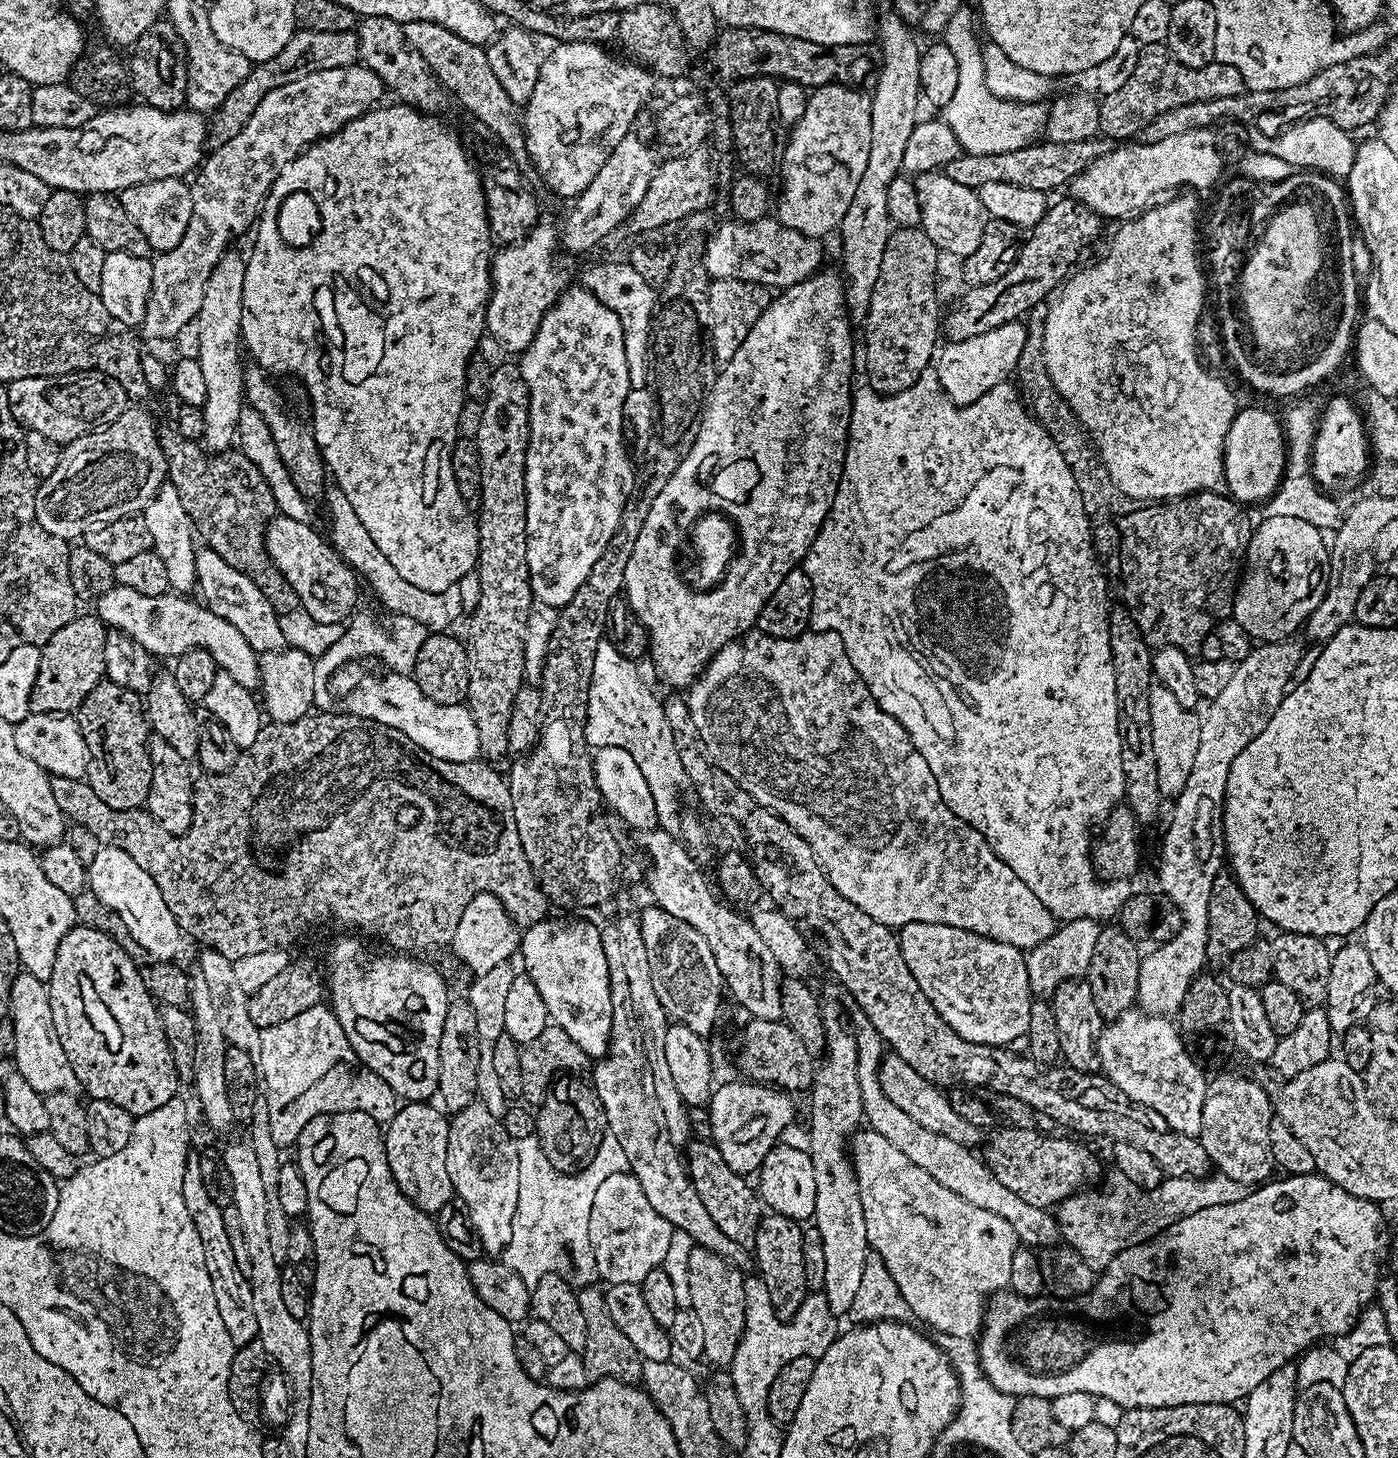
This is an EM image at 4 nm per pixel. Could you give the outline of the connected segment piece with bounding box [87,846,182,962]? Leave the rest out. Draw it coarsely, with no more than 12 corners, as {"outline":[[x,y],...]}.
{"outline":[[103,846],[88,888],[138,946],[175,961],[182,933],[154,878]]}

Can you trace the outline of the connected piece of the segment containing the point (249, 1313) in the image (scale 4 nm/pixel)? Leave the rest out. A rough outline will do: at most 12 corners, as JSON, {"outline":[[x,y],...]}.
{"outline":[[199,1159],[179,1181],[230,1342],[259,1334],[254,1294]]}

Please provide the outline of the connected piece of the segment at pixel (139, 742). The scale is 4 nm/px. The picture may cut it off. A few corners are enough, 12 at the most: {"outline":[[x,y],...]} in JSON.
{"outline":[[105,679],[78,709],[94,794],[143,809],[154,756],[141,693]]}

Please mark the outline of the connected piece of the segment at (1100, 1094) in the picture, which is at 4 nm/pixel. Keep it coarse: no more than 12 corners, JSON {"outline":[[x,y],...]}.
{"outline":[[1112,1081],[1060,1098],[1057,1127],[1147,1152],[1170,1178],[1204,1179],[1199,1137],[1174,1132]]}

